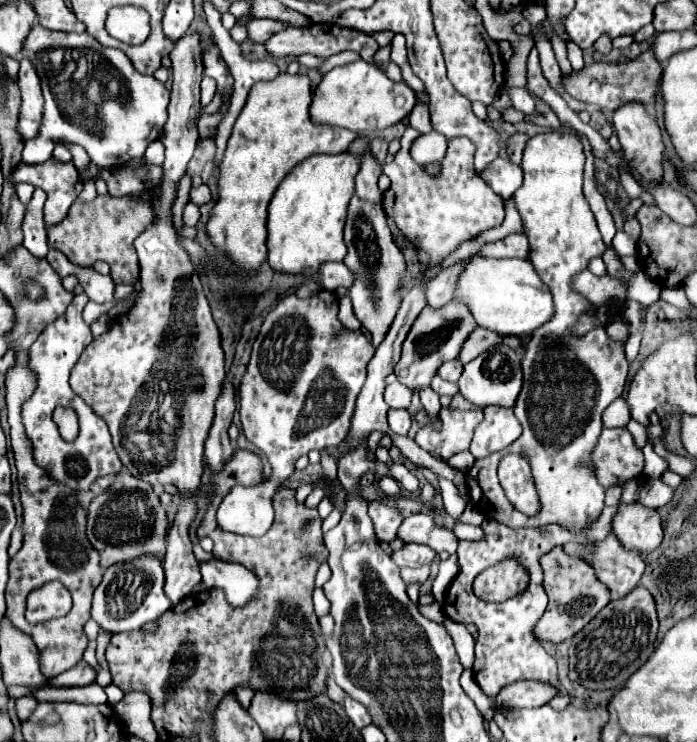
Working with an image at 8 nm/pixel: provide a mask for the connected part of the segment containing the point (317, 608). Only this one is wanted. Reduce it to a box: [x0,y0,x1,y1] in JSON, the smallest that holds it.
[313,588,330,618]

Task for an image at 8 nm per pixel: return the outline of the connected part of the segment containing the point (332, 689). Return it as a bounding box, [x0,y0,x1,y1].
[327,676,346,706]

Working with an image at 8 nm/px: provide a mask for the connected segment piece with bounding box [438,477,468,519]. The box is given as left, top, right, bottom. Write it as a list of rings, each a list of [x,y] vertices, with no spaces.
[[[438,477],[438,481],[440,481],[440,493],[442,493],[442,499],[444,499],[444,509],[446,509],[446,513],[448,513],[452,519],[458,519],[460,507],[466,507],[466,501],[468,501],[468,499],[458,493],[458,489],[456,489],[456,485],[454,485],[452,481],[442,479],[442,477]]]

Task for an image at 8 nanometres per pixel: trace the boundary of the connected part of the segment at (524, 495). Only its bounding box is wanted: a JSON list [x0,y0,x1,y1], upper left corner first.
[498,454,540,515]

